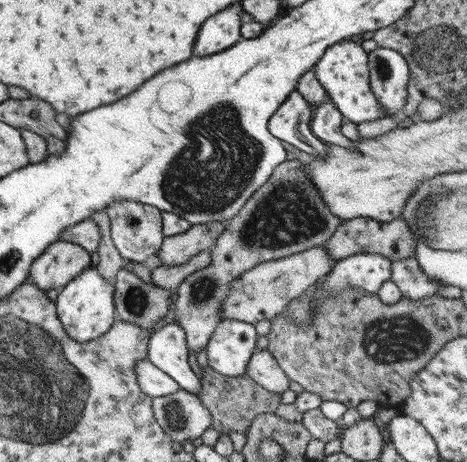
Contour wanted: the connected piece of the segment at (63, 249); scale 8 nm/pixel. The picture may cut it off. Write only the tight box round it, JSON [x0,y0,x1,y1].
[29,240,90,292]

